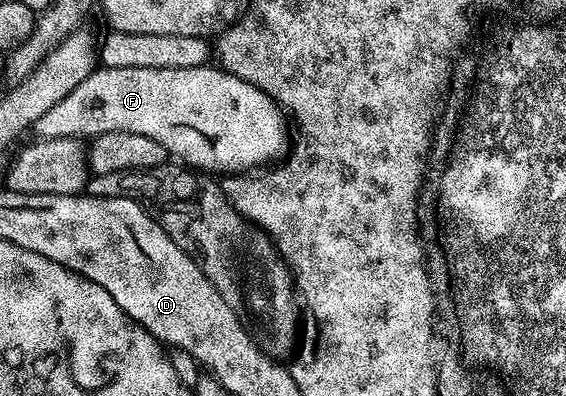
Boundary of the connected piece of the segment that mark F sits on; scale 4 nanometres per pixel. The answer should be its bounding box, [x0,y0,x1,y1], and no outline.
[34,66,290,174]

